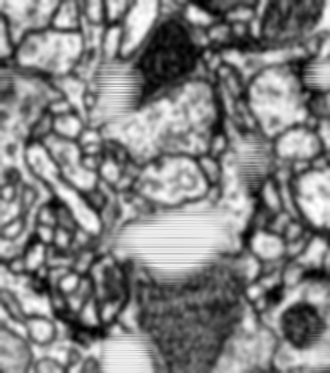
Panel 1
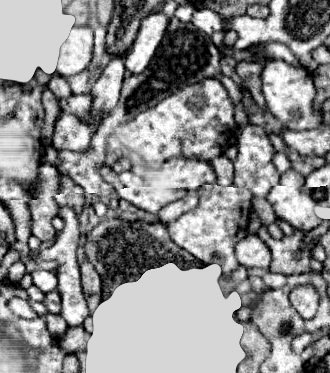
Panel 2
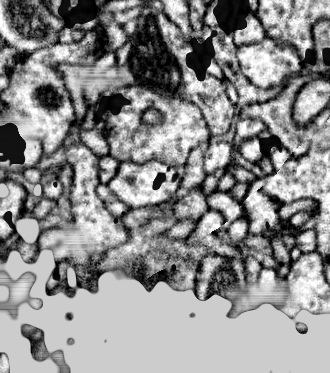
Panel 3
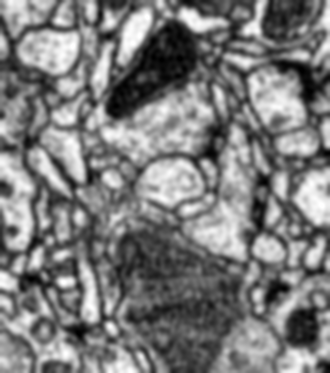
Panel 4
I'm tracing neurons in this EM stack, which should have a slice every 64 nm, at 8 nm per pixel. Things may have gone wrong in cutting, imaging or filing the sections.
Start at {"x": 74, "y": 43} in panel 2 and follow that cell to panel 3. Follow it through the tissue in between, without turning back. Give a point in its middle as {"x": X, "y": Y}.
{"x": 267, "y": 64}

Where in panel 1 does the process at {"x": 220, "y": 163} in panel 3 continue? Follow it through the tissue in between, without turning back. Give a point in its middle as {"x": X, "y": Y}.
{"x": 108, "y": 170}

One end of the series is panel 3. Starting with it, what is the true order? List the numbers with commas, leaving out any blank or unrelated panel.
3, 1, 4, 2

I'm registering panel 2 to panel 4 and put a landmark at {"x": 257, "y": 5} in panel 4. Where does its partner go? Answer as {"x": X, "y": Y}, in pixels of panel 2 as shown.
{"x": 273, "y": 4}

